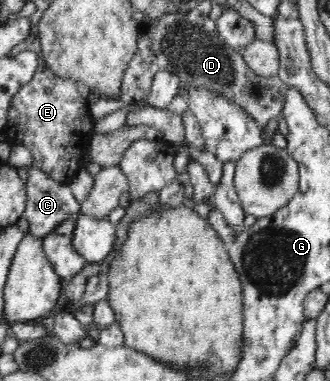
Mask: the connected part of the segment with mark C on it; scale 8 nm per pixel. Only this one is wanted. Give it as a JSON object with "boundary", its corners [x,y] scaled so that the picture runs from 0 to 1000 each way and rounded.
{"boundary":[[[91,433],[82,449],[82,528],[70,562],[88,585],[85,609],[127,627],[155,614],[200,572],[239,562],[242,533],[206,486],[164,480],[103,433]]]}

